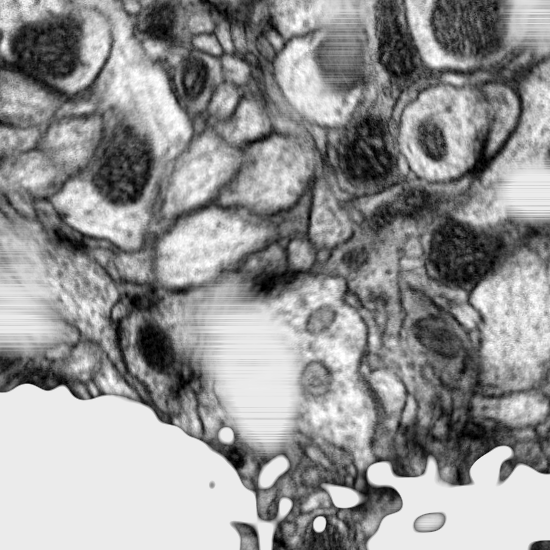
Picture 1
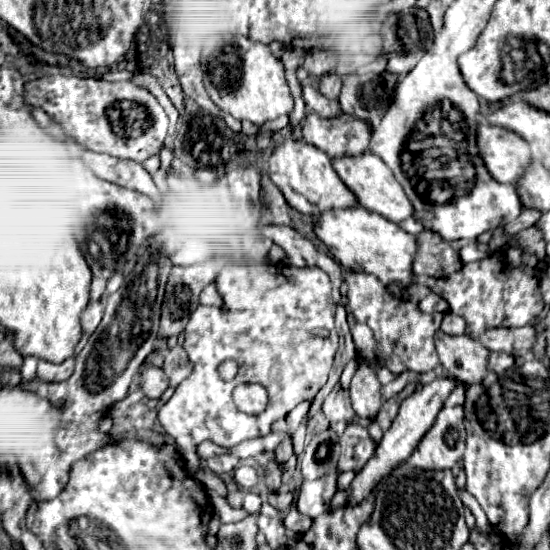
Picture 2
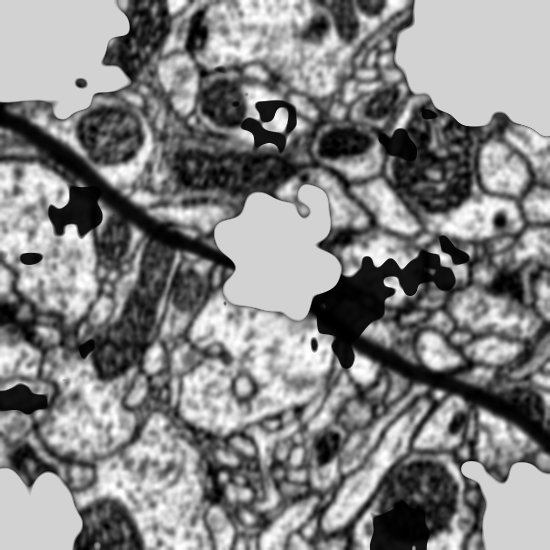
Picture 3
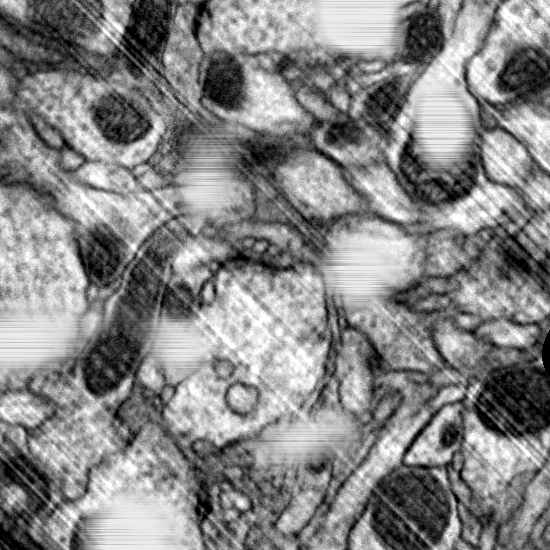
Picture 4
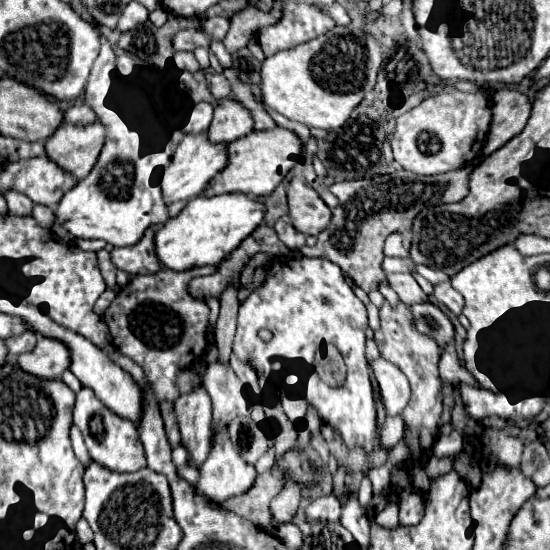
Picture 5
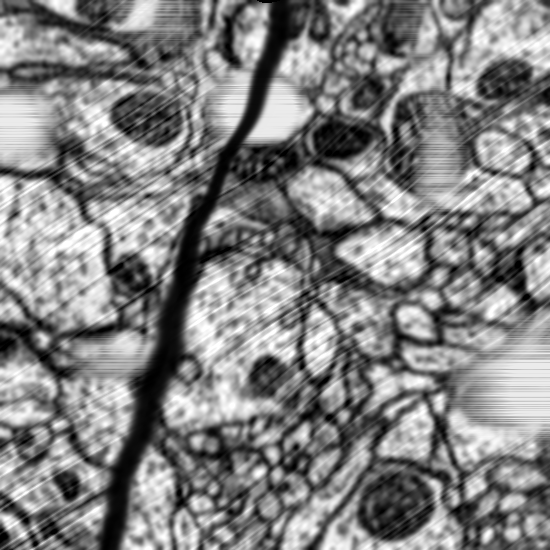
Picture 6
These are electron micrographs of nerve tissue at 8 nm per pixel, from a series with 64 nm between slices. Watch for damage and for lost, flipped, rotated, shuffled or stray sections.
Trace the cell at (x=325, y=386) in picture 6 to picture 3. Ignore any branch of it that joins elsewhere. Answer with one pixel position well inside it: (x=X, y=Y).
(x=376, y=395)

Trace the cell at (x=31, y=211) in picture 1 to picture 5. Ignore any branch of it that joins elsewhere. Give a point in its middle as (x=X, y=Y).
(x=17, y=204)

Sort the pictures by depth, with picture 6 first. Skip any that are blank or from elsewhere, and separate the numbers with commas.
6, 3, 4, 2, 1, 5

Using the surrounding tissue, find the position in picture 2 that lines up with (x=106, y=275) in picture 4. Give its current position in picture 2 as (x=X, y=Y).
(x=107, y=269)

